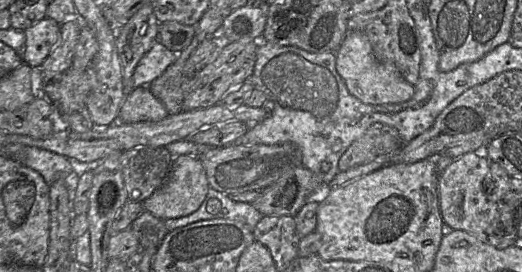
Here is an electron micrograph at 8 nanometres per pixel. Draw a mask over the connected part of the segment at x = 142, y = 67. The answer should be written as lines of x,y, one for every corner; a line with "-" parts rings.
157,40
138,62
127,91
140,86
148,87
154,79
177,60
177,54
179,53
172,52

